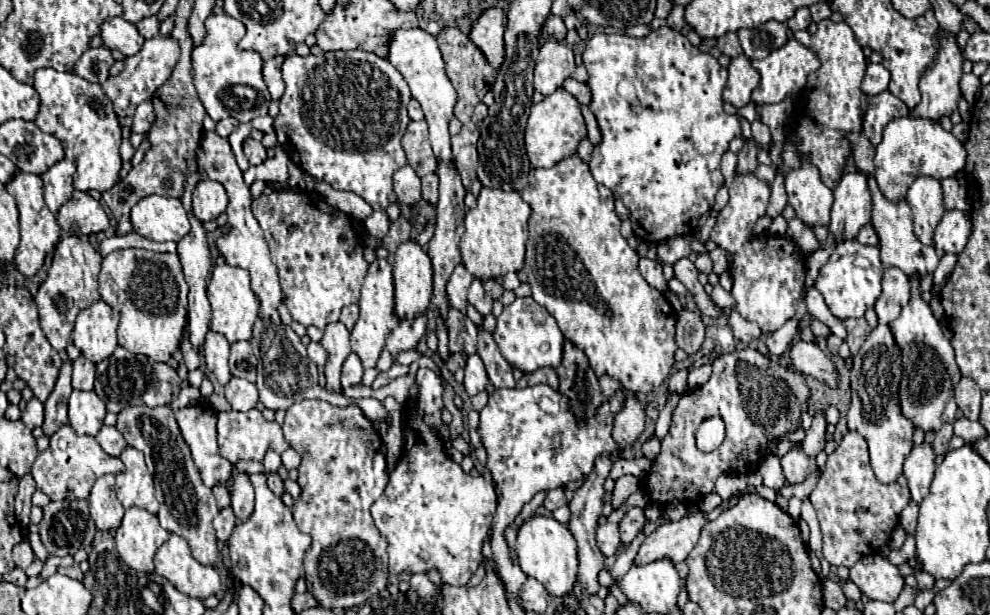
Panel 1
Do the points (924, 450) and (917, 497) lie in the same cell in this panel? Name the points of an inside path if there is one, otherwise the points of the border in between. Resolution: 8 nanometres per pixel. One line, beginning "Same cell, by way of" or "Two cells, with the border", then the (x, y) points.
Same cell, by way of (916, 492)

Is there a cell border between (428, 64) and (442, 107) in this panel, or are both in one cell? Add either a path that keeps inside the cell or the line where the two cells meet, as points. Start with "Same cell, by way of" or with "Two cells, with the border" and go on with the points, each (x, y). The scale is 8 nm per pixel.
Same cell, by way of (440, 86)

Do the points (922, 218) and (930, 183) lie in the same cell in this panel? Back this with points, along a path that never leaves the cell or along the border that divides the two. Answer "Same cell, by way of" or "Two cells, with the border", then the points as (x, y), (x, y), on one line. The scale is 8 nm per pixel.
Same cell, by way of (925, 208)

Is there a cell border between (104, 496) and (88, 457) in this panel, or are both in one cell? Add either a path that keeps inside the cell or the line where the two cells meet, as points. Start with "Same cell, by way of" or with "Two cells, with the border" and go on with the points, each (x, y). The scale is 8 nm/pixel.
Two cells, with the border (87, 501), (89, 499), (91, 490), (93, 489), (93, 484), (95, 484), (97, 478), (105, 476), (105, 474), (116, 475)

